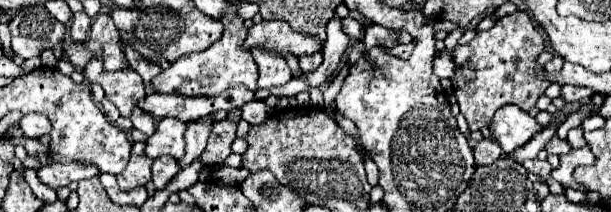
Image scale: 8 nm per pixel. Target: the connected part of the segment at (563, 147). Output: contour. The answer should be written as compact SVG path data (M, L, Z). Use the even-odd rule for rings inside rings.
M554 137L554 141L548 141L548 145L544 147L548 153L554 153L554 155L564 155L564 153L568 153L572 147L570 147L570 143L568 141L564 141L564 139L560 139L560 137Z

